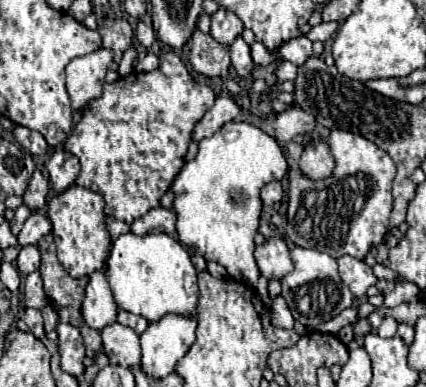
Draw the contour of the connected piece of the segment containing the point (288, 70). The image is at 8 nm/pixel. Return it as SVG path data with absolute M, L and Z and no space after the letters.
M282 62L282 66L278 68L278 80L294 82L296 80L296 66L292 62Z

